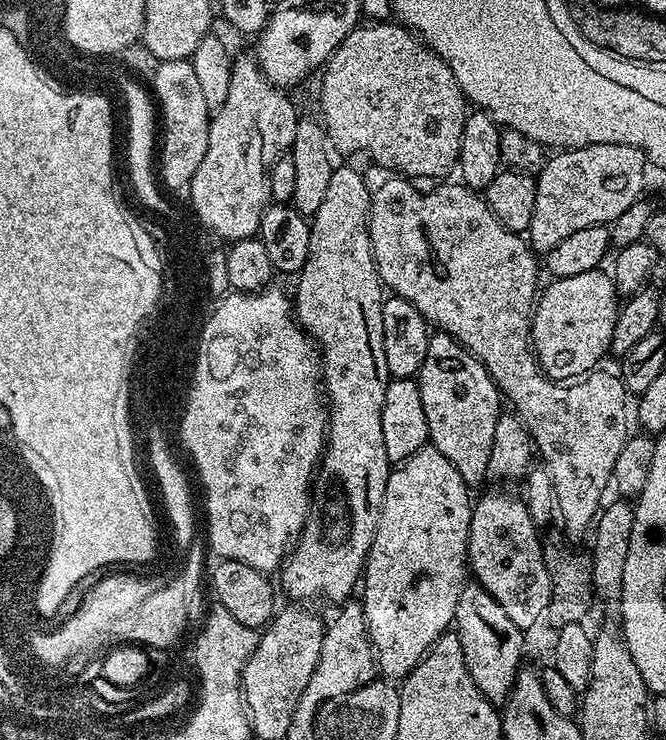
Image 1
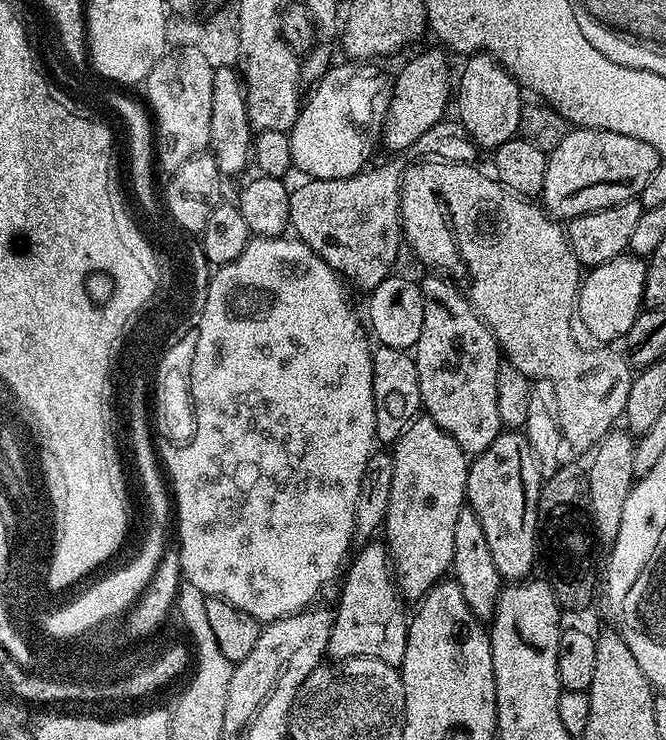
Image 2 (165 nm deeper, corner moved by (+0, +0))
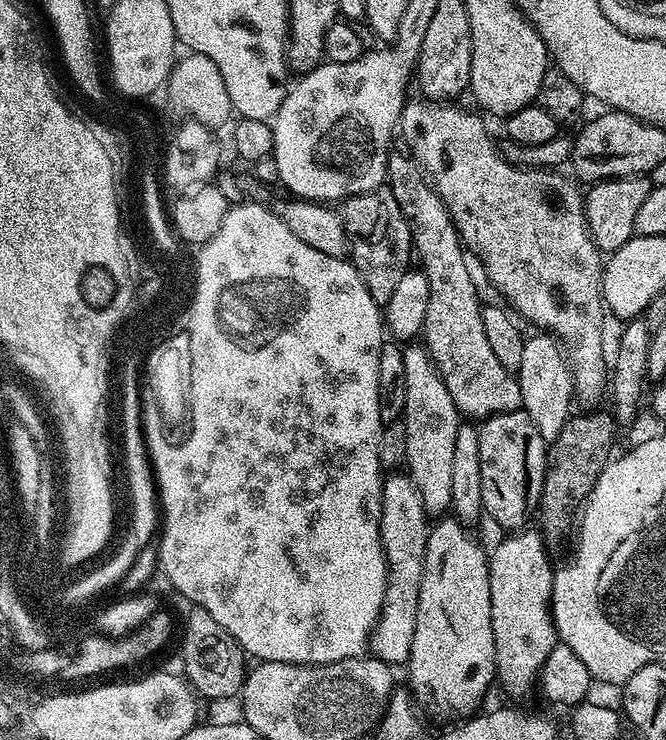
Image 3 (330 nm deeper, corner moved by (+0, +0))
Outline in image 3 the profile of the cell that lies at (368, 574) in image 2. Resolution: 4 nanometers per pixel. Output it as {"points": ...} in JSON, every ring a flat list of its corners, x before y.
{"points":[[407,474,385,475,380,541,384,547,384,557,388,560,388,585,380,621,372,631,370,648,375,659,382,660,389,666,407,665,410,658,414,626,418,622,418,590,422,590,429,527,429,514,422,506,422,496,418,494,412,479]]}

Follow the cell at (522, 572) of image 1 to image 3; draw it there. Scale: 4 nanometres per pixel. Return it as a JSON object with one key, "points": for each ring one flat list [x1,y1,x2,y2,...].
{"points":[[521,410,510,414,498,414,479,425,480,437,478,450,482,454,482,502,487,519,492,519,504,530,520,530,525,527,528,519,533,519,540,506,544,467,548,464,548,449,545,440,538,432,538,427]]}

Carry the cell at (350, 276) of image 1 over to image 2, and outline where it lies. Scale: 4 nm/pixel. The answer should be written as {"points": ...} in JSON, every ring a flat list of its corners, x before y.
{"points":[[443,47,428,48,425,52,417,54,413,60,404,64,404,69,395,74,391,81,391,96,389,108,386,110,384,129,382,133,382,144,389,148,392,154,404,154,411,144,416,144,428,131,435,129,440,121,445,119,447,110,450,108,450,88,448,92,448,56,449,53]]}

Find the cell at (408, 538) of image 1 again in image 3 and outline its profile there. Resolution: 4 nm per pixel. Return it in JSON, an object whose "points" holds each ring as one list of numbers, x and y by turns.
{"points":[[412,342,403,349,402,366,406,366,406,402,402,413,404,460,408,463,406,474,422,496,422,506,429,517,440,518,452,507,454,438,458,438,462,417,423,343]]}

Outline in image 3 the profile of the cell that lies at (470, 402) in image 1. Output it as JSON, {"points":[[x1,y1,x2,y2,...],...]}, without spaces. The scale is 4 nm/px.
{"points":[[392,154,388,158,386,188,392,192,405,215,415,259,420,259,419,267,426,274,426,282,430,286,422,343,432,355,442,382,446,382,446,390,450,390,454,406,461,417,472,422,521,411,523,400,519,382,513,373,506,370,506,366,502,366,502,362,498,362,494,350,490,350,486,326,482,326,482,299,476,293,476,284,464,257,466,248,432,181,411,155]]}

